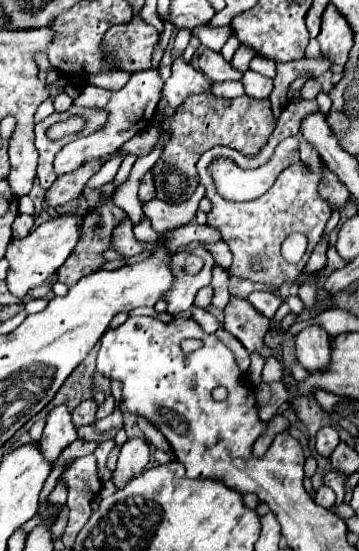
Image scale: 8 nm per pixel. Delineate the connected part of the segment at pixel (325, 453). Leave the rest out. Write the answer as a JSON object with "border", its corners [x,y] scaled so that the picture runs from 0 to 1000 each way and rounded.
{"border":[[[905,773],[905,777],[894,777],[894,780],[883,784],[877,817],[883,817],[883,824],[889,824],[889,828],[916,831],[939,806],[944,806],[944,784],[939,784],[939,780],[928,780],[928,777]]]}

